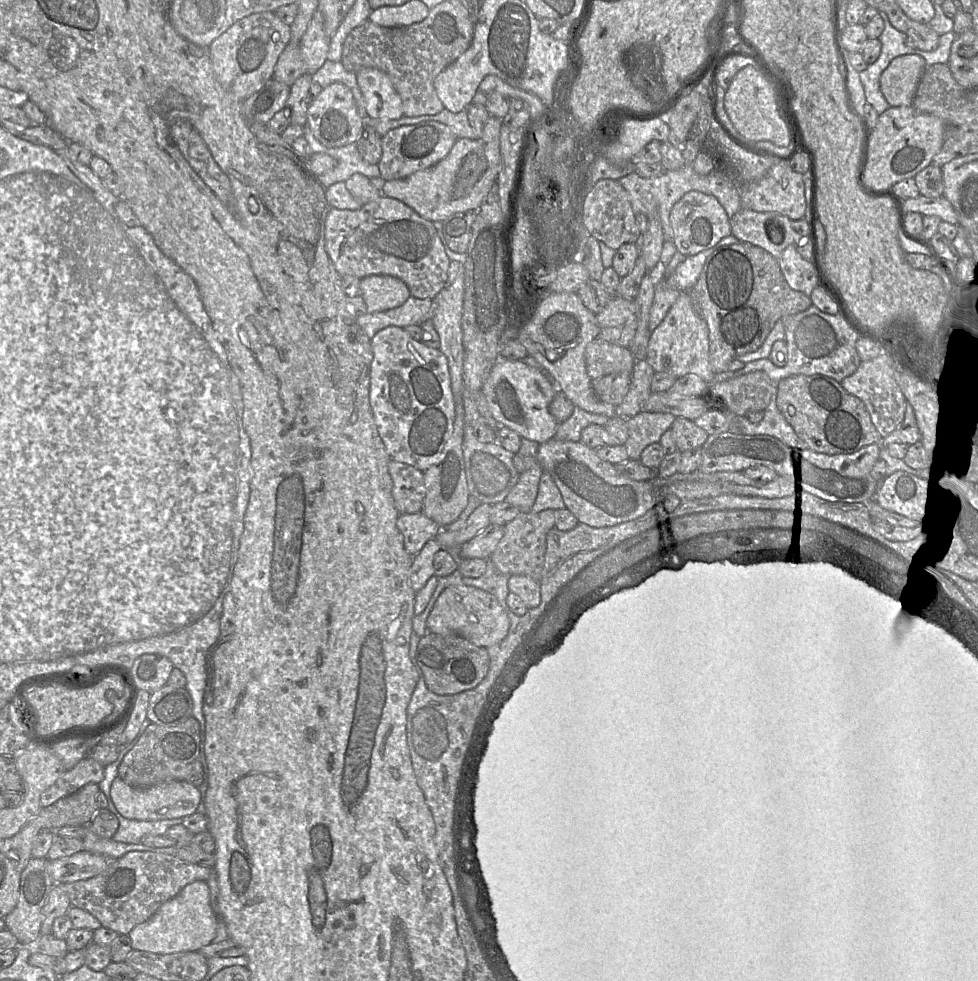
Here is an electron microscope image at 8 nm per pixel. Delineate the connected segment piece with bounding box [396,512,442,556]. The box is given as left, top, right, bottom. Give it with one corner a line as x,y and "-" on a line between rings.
422,512
399,514
396,525
403,535
404,547
411,556
419,553
425,543
434,539
442,529

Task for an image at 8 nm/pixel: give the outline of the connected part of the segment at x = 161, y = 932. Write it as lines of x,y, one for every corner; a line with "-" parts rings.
194,881
161,905
150,919
135,926
128,935
133,950
171,954
199,951
213,942
216,928
217,921
210,904
209,886
206,881

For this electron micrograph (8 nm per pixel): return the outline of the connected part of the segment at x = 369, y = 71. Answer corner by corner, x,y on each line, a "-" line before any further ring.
362,68
356,77
368,117
398,120
404,116
402,100
386,73
376,68

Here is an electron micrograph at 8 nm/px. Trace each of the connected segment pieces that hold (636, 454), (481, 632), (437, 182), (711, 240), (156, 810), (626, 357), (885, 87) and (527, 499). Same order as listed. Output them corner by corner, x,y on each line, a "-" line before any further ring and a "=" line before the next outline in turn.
641,411
634,417
626,419
629,438
624,445
630,460
639,461
644,448
659,442
674,420
674,415
670,413
648,411
=
469,585
445,588
436,600
426,621
427,632
461,636
476,646
488,648
507,634
510,620
498,600
491,593
=
490,115
478,139
459,138
448,155
434,166
408,177
386,181
381,194
400,200
421,217
444,221
449,216
466,211
478,213
483,199
496,183
500,170
500,130
503,122
=
699,191
688,192
674,205
670,223
677,251
685,256
693,256
714,248
721,239
732,234
730,217
717,198
=
117,776
111,785
111,798
117,810
127,819
156,821
183,818
197,812
201,800
198,787
185,781
164,781
147,788
135,788
=
596,338
586,347
585,362
589,377
596,380
621,372
632,375
636,361
629,348
=
917,54
901,55
890,62
880,76
880,89
890,106
912,105
926,66
=
535,464
520,473
518,482
504,501
517,507
520,512
530,512
537,496
542,472
542,467
539,464

